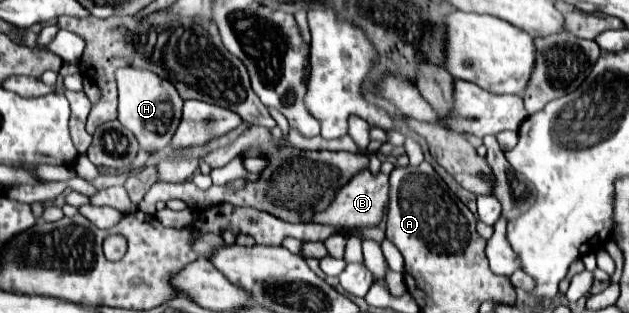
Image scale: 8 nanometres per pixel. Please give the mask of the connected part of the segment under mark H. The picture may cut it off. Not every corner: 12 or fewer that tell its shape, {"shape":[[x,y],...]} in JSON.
{"shape":[[120,67],[118,121],[140,147],[164,149],[182,117],[176,87]]}

